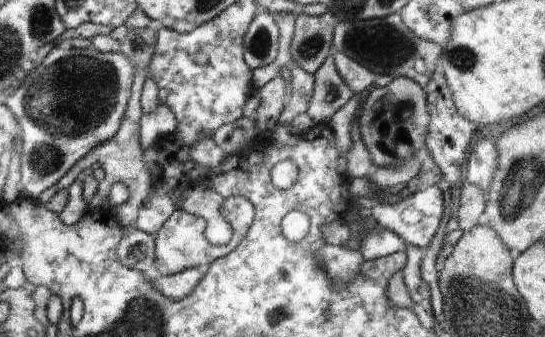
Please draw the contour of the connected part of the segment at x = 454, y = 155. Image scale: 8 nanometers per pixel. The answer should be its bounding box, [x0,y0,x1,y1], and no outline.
[424,70,476,190]

